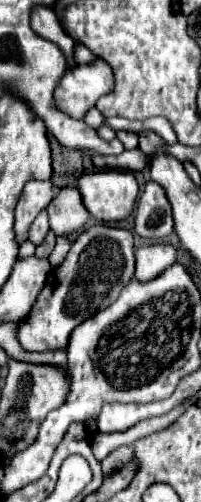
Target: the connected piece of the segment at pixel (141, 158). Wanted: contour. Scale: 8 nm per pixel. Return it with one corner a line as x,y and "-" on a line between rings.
140,148
134,150
126,150
120,156
94,156
92,154
92,162
98,168
128,168
128,170
144,170
150,164
150,156
146,156

